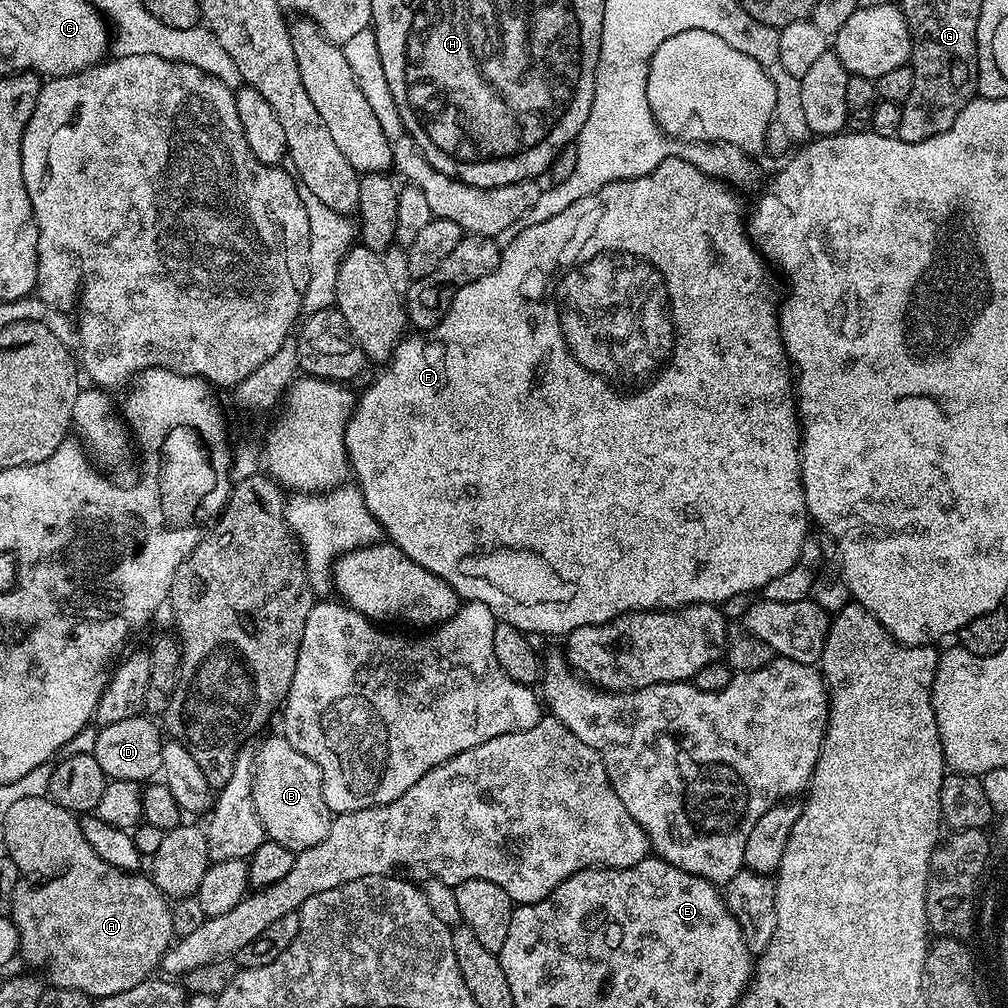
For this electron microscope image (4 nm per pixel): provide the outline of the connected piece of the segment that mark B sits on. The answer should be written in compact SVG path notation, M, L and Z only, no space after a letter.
M276 734L261 742L250 775L252 805L267 839L286 846L293 854L299 854L306 848L318 846L318 842L326 838L334 813L326 806L318 766L310 762L306 754L298 754L283 735Z

